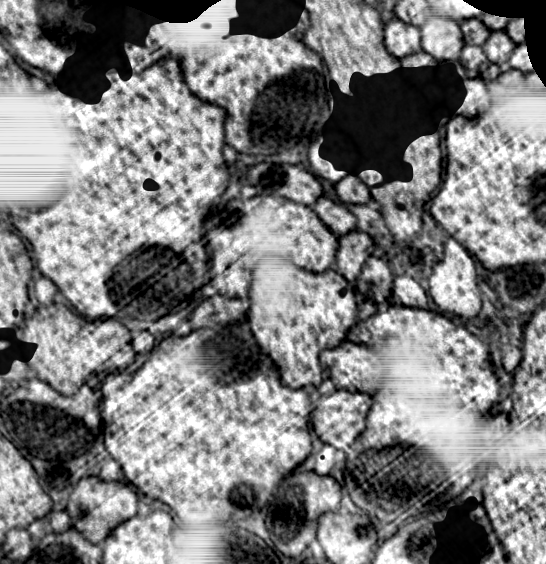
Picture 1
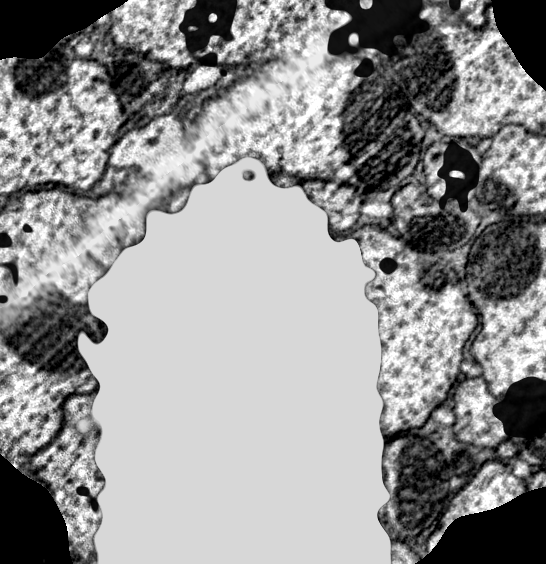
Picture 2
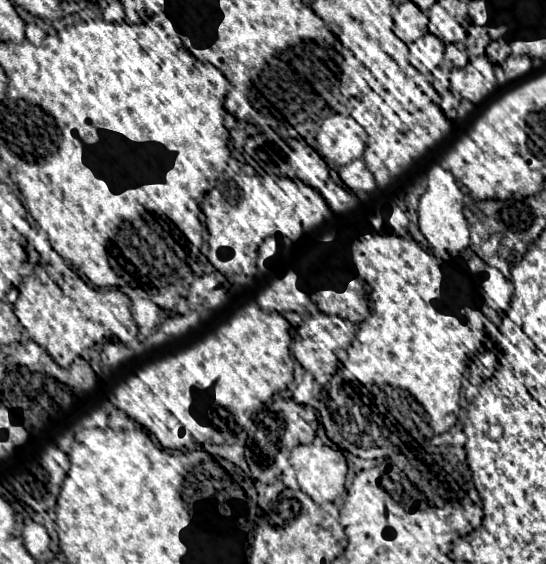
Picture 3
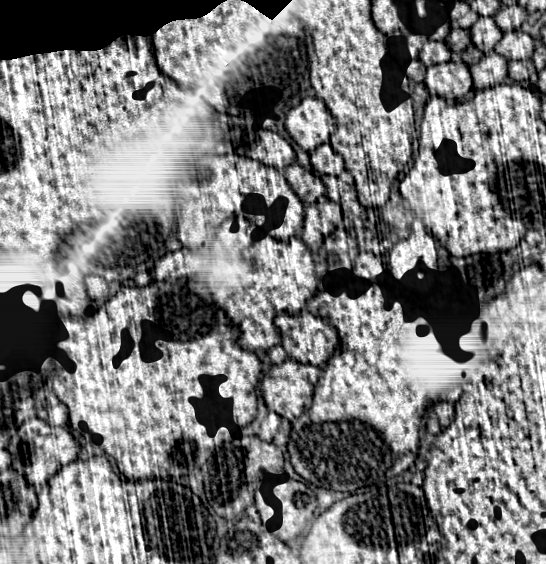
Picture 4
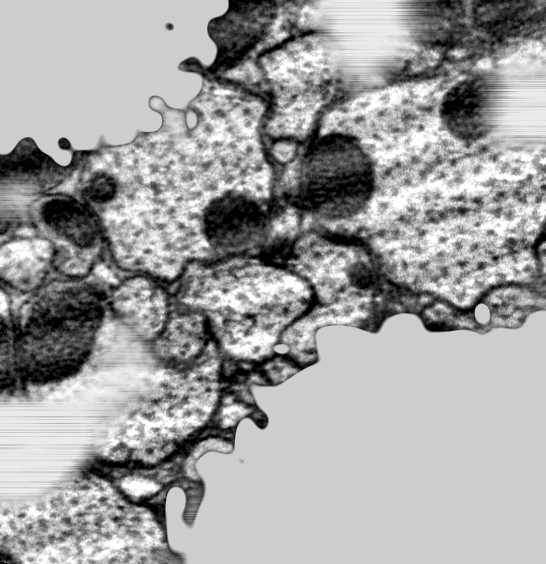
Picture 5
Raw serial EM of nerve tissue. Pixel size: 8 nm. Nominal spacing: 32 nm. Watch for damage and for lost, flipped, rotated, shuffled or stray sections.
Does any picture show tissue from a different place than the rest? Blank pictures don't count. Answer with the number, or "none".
none

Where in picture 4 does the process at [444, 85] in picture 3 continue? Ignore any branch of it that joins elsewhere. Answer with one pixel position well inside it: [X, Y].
[416, 70]

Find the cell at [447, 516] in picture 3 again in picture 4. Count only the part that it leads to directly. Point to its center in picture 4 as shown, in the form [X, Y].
[360, 554]

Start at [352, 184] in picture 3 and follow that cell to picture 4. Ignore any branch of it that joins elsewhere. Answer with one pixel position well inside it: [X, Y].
[326, 160]

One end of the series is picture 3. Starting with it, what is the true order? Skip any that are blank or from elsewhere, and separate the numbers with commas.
3, 5, 2, 1, 4

